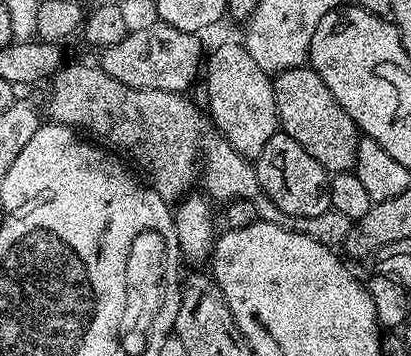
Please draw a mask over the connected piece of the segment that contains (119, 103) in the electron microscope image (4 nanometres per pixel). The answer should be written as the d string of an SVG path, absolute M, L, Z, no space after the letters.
M87 63L64 66L54 76L53 82L51 96L47 99L47 111L51 114L48 116L64 127L86 133L124 160L132 159L147 174L146 182L162 199L182 199L200 179L204 187L202 190L212 200L254 199L262 222L281 225L281 229L299 231L302 235L315 235L317 232L317 238L332 249L338 248L338 243L339 246L346 244L353 221L345 217L345 213L330 210L321 213L318 219L297 217L277 209L268 195L259 190L254 162L237 153L227 138L215 130L210 118L187 100L186 94L161 89L137 89L117 81L117 77L109 77L102 67L90 67Z

